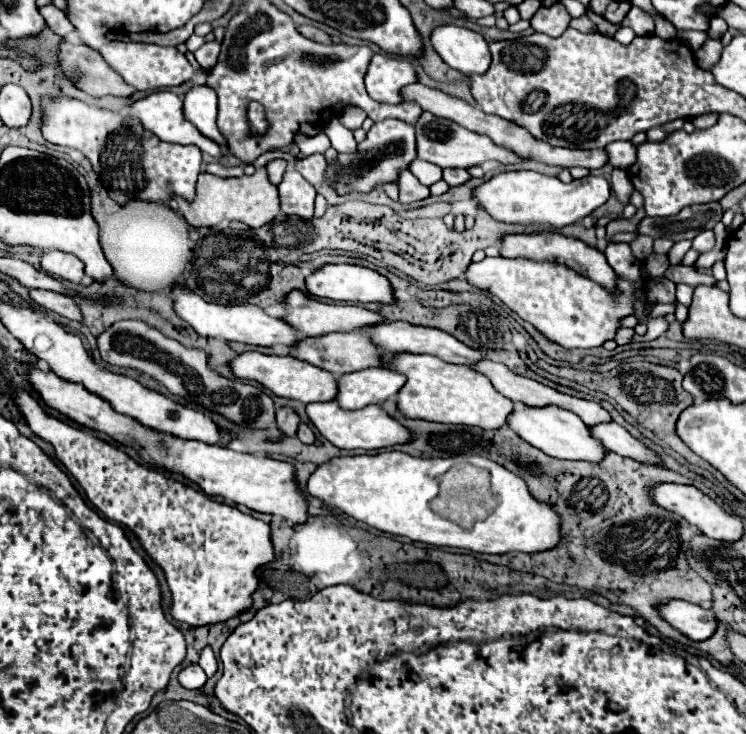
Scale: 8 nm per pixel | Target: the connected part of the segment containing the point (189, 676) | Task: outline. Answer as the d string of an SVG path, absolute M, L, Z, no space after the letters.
M187 666L179 672L179 682L189 690L197 690L207 682L207 676L201 666Z

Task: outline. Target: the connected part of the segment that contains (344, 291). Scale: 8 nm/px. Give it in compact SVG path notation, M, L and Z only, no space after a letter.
M325 264L307 280L307 292L317 298L331 298L343 302L379 302L379 304L395 304L395 292L391 282L373 268L357 266L357 264Z

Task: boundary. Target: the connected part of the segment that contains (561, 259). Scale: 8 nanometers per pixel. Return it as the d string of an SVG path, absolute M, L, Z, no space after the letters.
M543 232L543 234L511 234L505 236L501 242L501 256L505 258L529 258L529 260L541 260L541 262L555 262L555 264L563 264L571 270L575 270L577 274L597 282L599 286L603 286L605 290L615 292L617 290L617 274L613 272L613 268L607 264L607 258L603 252L599 252L597 248L587 246L585 242L577 240L577 238L567 238L563 234L557 232Z

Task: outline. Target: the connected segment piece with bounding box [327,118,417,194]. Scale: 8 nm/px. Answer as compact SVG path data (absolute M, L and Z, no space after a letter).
M387 118L383 122L373 124L367 132L367 138L359 144L359 152L355 154L339 154L337 164L329 166L327 180L333 182L339 194L347 192L369 192L373 186L383 182L395 182L401 168L407 168L411 160L415 160L415 128L403 120Z

